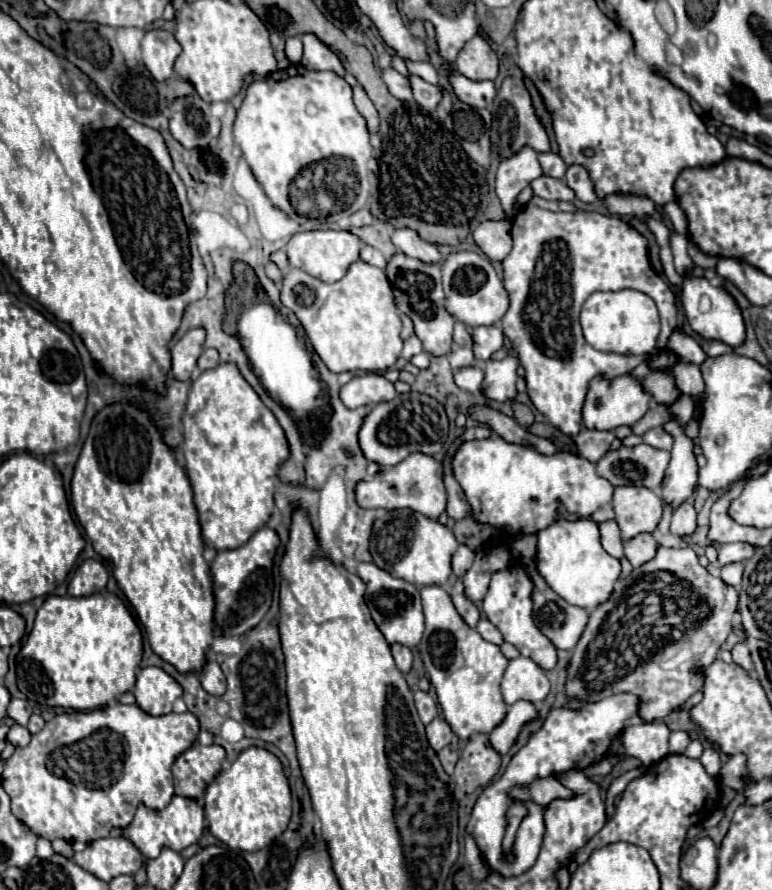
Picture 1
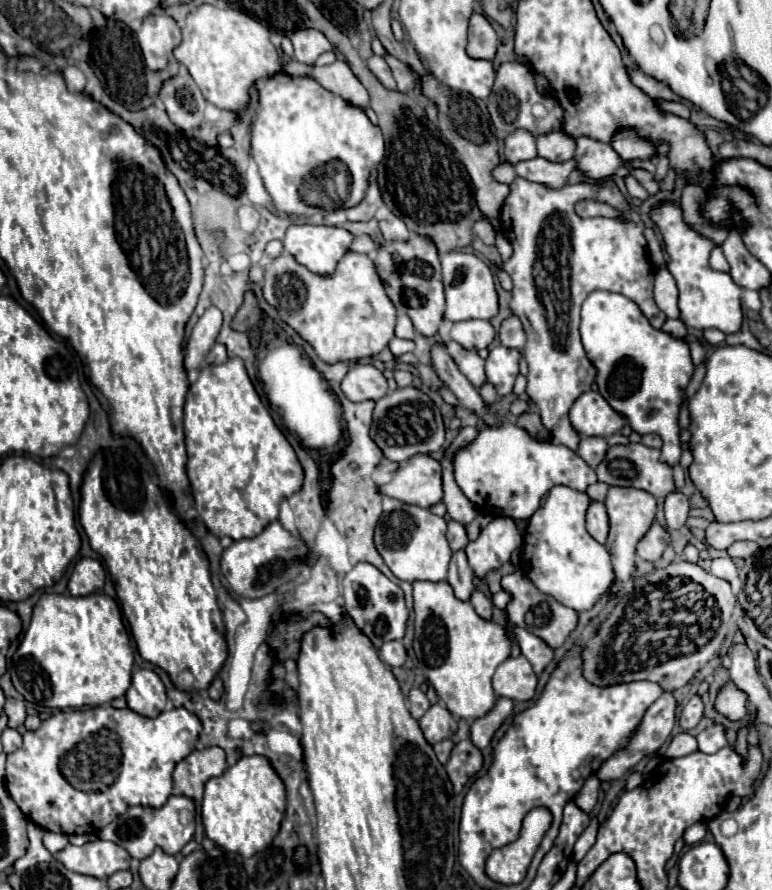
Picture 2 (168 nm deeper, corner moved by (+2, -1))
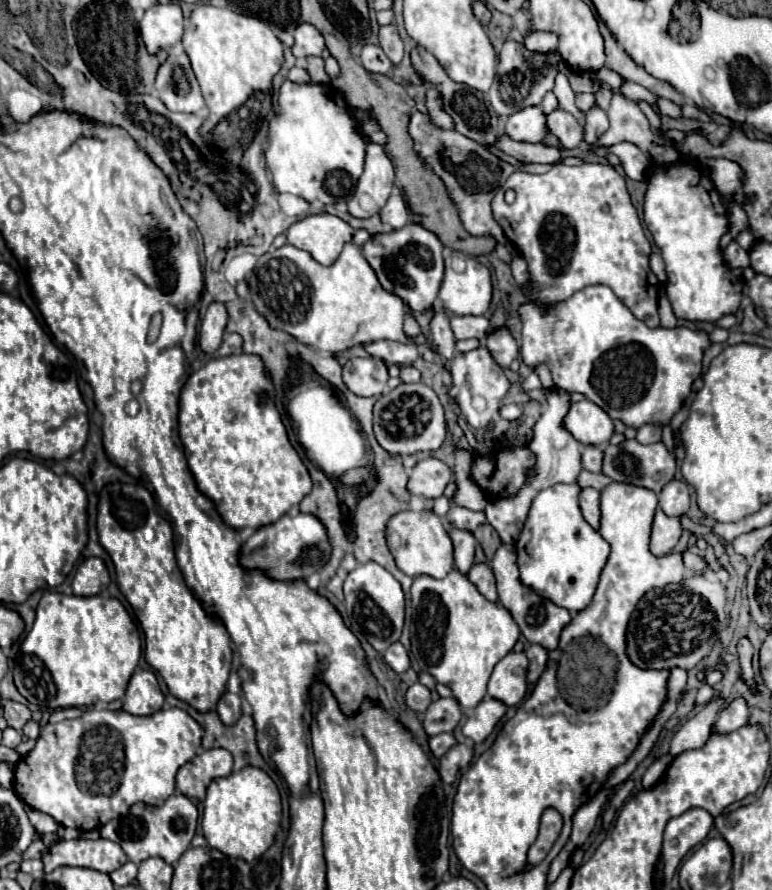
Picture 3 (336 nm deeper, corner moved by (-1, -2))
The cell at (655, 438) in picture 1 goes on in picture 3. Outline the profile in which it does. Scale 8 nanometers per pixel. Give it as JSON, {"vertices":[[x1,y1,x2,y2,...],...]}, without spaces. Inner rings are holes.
{"vertices":[[643,425,637,429,637,441,639,443,651,443,651,441,661,441,661,429,655,425]]}

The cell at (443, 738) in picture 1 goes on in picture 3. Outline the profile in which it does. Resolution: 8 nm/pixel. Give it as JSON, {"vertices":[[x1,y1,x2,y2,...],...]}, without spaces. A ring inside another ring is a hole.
{"vertices":[[453,697,439,699,439,701,433,701,425,711,423,729,429,737,435,737,439,733,453,733,459,719,461,719,459,703]]}

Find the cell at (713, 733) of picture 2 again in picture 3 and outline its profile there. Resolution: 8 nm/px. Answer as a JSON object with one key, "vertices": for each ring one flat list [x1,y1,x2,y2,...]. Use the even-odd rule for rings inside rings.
{"vertices":[[735,699,727,709,723,709,717,719,715,719,715,725,713,725,713,733,719,733,719,735,727,735,727,733,733,733,735,729,743,727,747,723,747,715,749,715,749,707,743,699]]}

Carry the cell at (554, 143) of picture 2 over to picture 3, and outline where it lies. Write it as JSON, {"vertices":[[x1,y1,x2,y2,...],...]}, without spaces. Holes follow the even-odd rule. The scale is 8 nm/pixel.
{"vertices":[[557,109,551,115,547,115,547,129,561,141,565,149,575,149,583,141,583,127,567,111]]}

